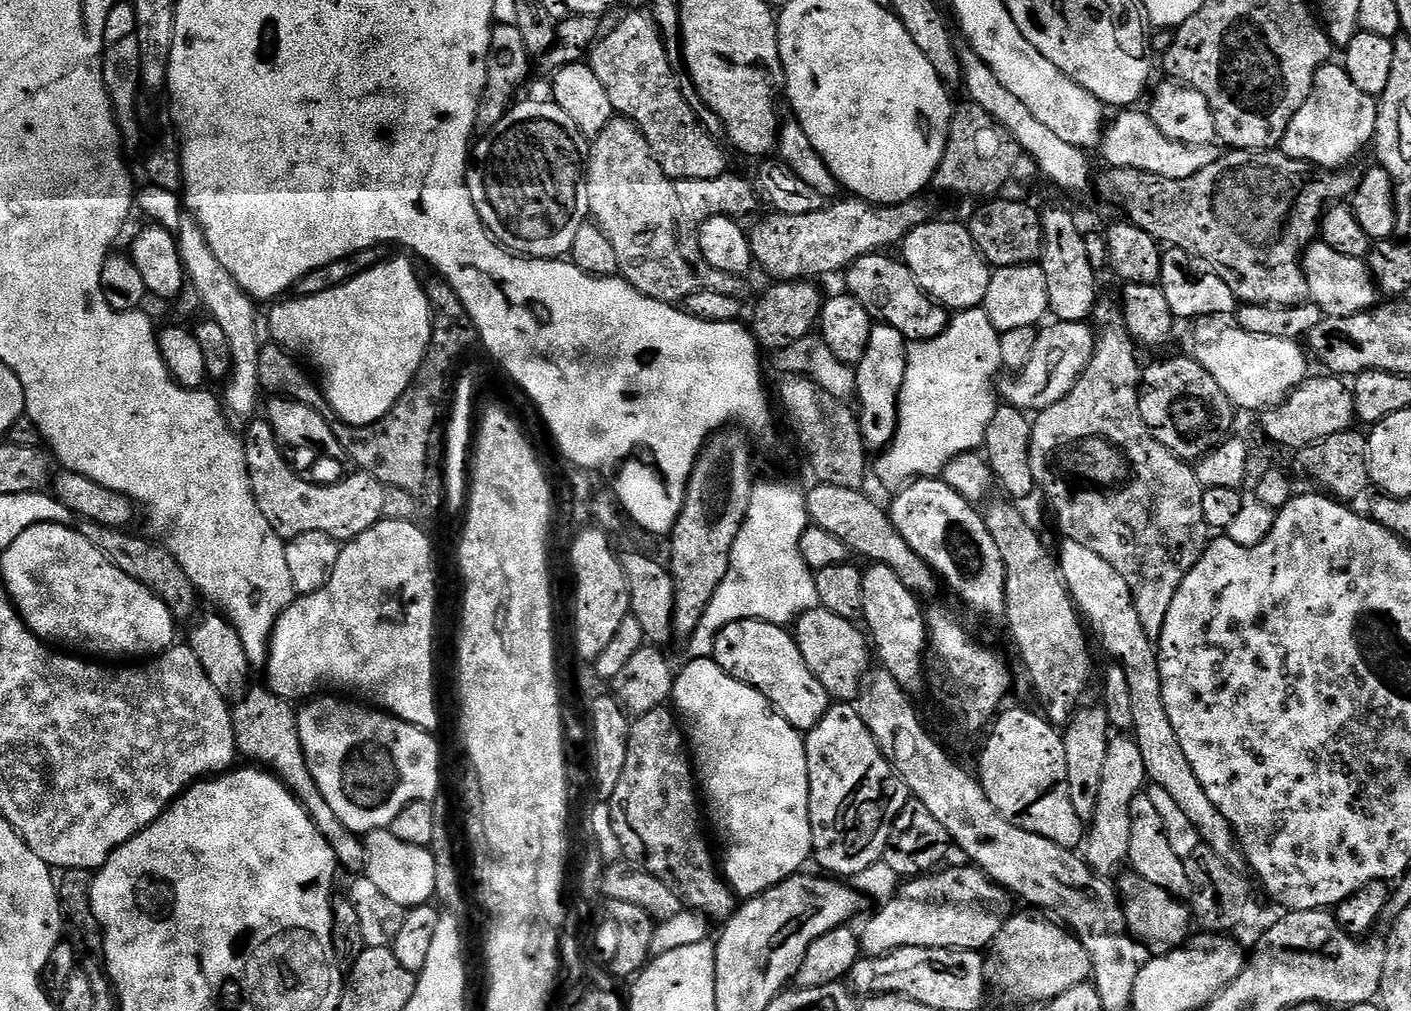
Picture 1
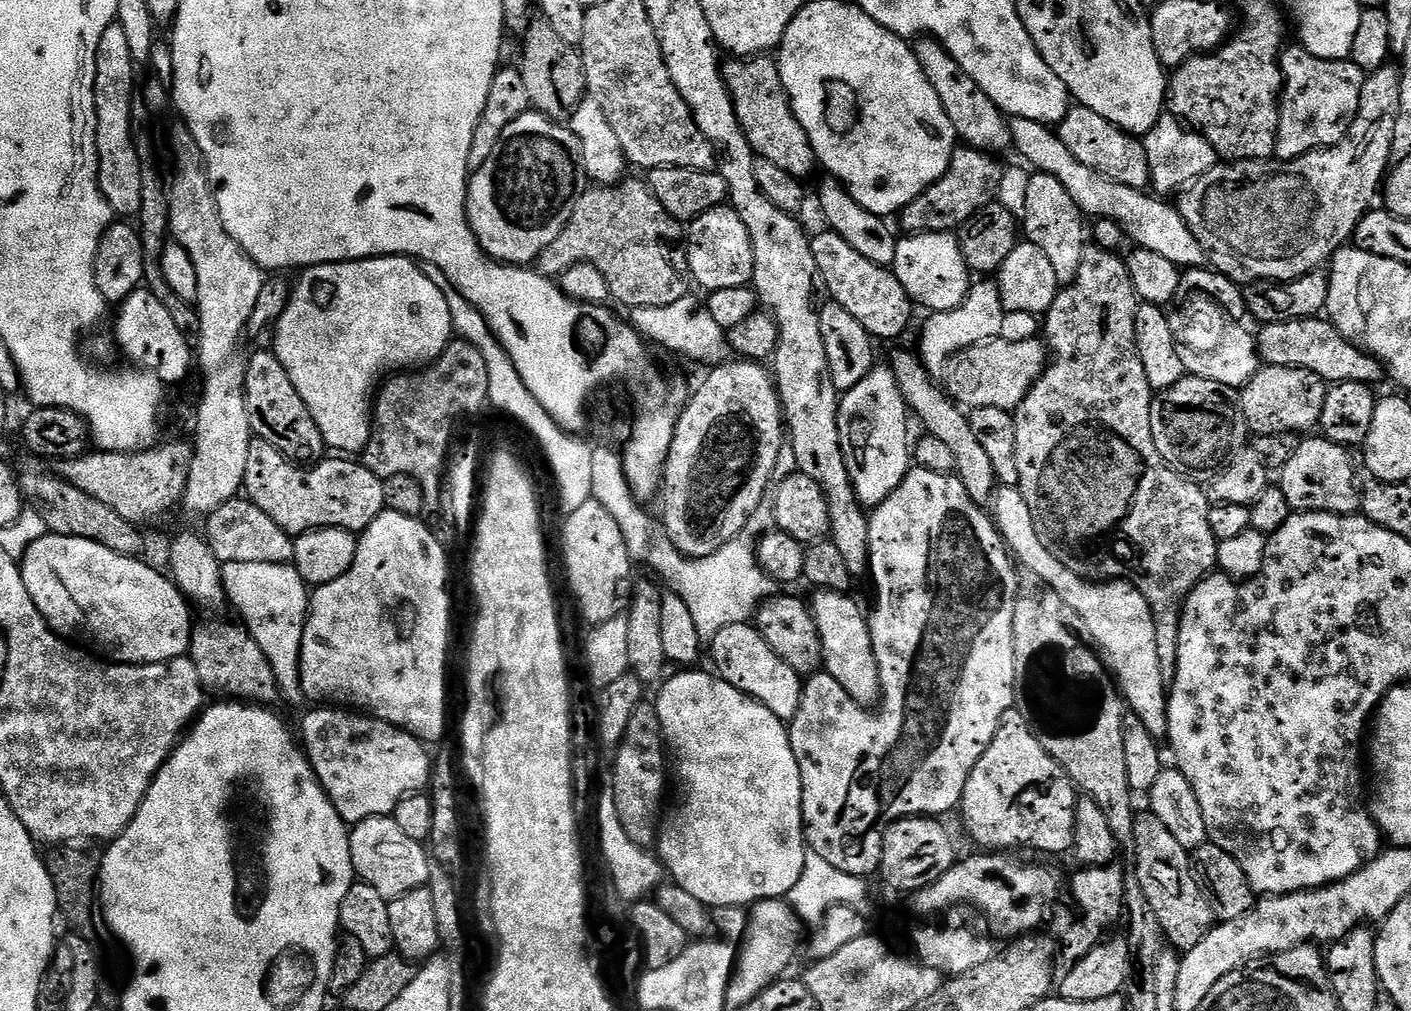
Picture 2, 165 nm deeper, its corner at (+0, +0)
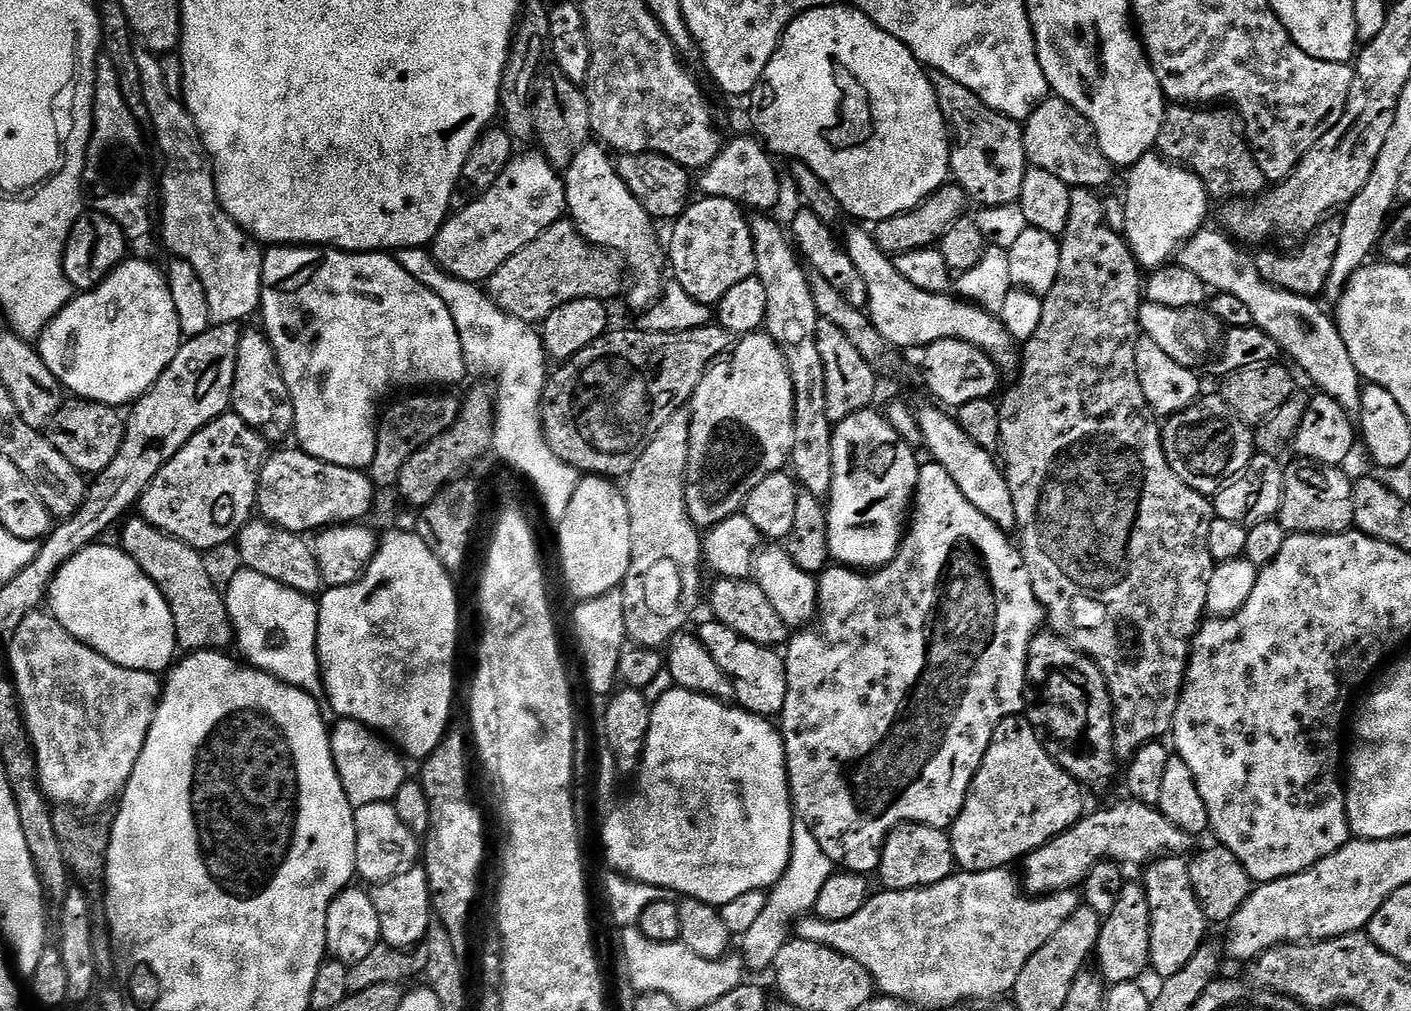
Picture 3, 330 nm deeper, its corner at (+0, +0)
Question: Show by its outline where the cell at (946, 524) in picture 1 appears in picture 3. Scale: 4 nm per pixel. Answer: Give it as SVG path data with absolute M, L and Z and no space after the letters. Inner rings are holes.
M934 462L927 463L920 464L914 507L910 512L910 523L907 525L904 533L904 539L900 541L900 548L896 551L896 559L891 560L883 568L877 568L869 572L843 566L826 567L819 574L816 586L818 623L811 630L797 631L789 639L786 651L783 653L784 669L786 670L786 706L780 711L778 717L778 731L784 738L784 753L786 754L786 767L788 767L788 788L792 791L792 807L795 819L806 822L806 826L810 826L810 834L818 842L818 846L822 846L822 854L826 854L826 858L830 858L833 865L857 874L872 874L879 869L880 852L884 848L886 838L899 824L911 822L913 824L929 824L931 828L951 829L952 823L958 818L958 814L966 802L968 788L972 784L972 779L976 777L976 772L982 766L982 758L994 738L994 730L998 730L998 726L1007 716L1018 716L1025 711L1026 689L1028 687L1028 647L1030 642L1036 637L1038 629L1043 625L1040 623L1043 620L1045 623L1046 620L1046 609L1034 594L1034 586L1030 582L1030 574L1024 565L1024 557L1020 555L1019 547L1013 541L1012 544L1008 541L1010 539L1009 533L1004 532L994 522L990 522L990 518L986 518L986 514L979 512L964 497L962 490L958 490L958 486L954 486L954 478L950 478L950 474L946 474L946 470L942 470L942 466L938 466Z

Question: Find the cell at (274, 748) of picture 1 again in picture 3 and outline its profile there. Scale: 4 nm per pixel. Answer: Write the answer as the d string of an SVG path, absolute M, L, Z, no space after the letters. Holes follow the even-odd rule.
M128 518L123 521L124 533L118 540L119 547L124 549L127 556L134 558L134 562L138 562L138 566L142 566L146 578L150 578L150 582L154 582L154 586L158 586L158 590L162 590L162 598L166 598L166 602L170 606L170 614L174 614L177 645L188 654L205 650L228 650L228 647L231 649L234 644L232 619L221 589L216 589L216 584L212 581L211 574L208 573L208 564L204 561L207 560L205 553L198 548L191 548L186 542L182 542L154 526L150 526L150 522L146 522L143 518L132 519Z

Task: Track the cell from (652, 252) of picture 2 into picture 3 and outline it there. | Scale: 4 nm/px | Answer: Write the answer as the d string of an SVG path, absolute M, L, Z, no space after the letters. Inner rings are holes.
M561 218L558 222L551 224L541 236L534 238L534 242L530 242L530 246L522 246L522 250L518 250L518 254L514 254L514 258L506 258L506 262L502 262L502 266L498 266L495 274L486 281L486 291L489 298L503 312L536 326L547 316L554 314L554 310L558 310L558 306L562 306L566 302L574 302L578 298L594 298L612 302L612 299L619 294L620 287L622 287L622 292L625 284L626 276L622 271L621 261L613 253L588 243L571 219Z

